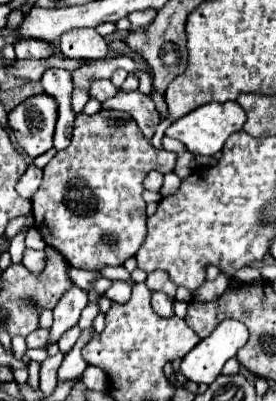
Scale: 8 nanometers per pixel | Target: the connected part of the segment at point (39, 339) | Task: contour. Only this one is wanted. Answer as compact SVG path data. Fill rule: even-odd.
M43 327L35 329L31 335L27 335L27 337L25 337L27 347L31 347L31 349L45 347L45 345L47 345L47 339L49 339L49 329L43 329Z

